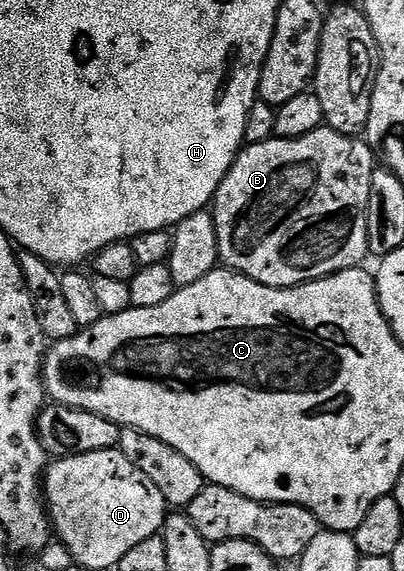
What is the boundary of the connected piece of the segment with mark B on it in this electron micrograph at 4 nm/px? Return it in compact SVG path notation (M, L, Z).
M326 127L318 129L317 131L309 131L309 135L305 135L301 139L281 139L280 137L274 136L271 140L265 143L257 143L256 145L248 145L239 150L239 154L235 157L233 167L225 175L225 179L219 185L219 190L215 193L215 200L213 202L213 216L215 219L215 231L217 233L217 247L219 248L219 260L228 269L232 269L234 273L240 273L245 275L249 279L253 279L258 285L264 285L265 287L277 287L278 289L288 289L294 285L304 285L307 281L316 281L322 277L328 277L334 273L339 273L343 269L353 269L364 264L363 260L368 260L369 254L367 251L367 228L365 227L365 211L369 207L369 183L373 179L377 168L377 158L370 145L367 144L366 140L360 139L359 137L347 137L343 133L338 133L332 129Z

